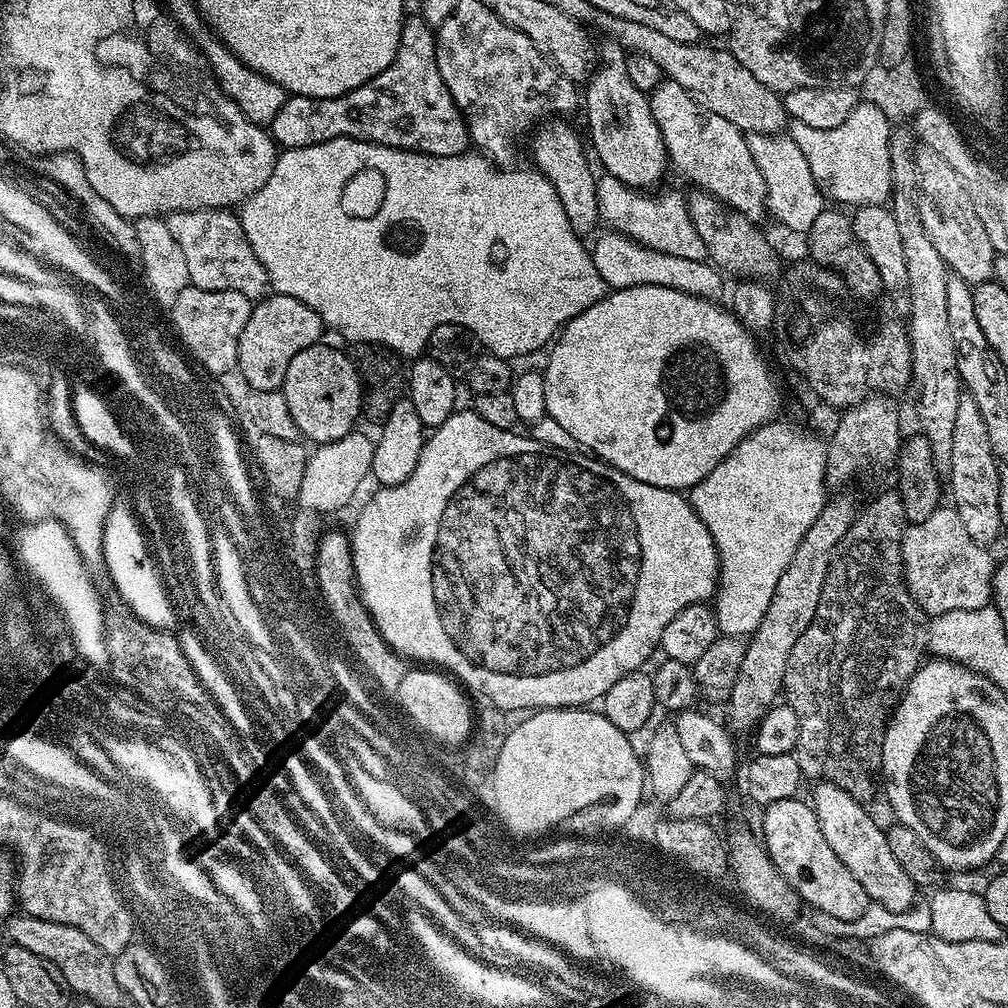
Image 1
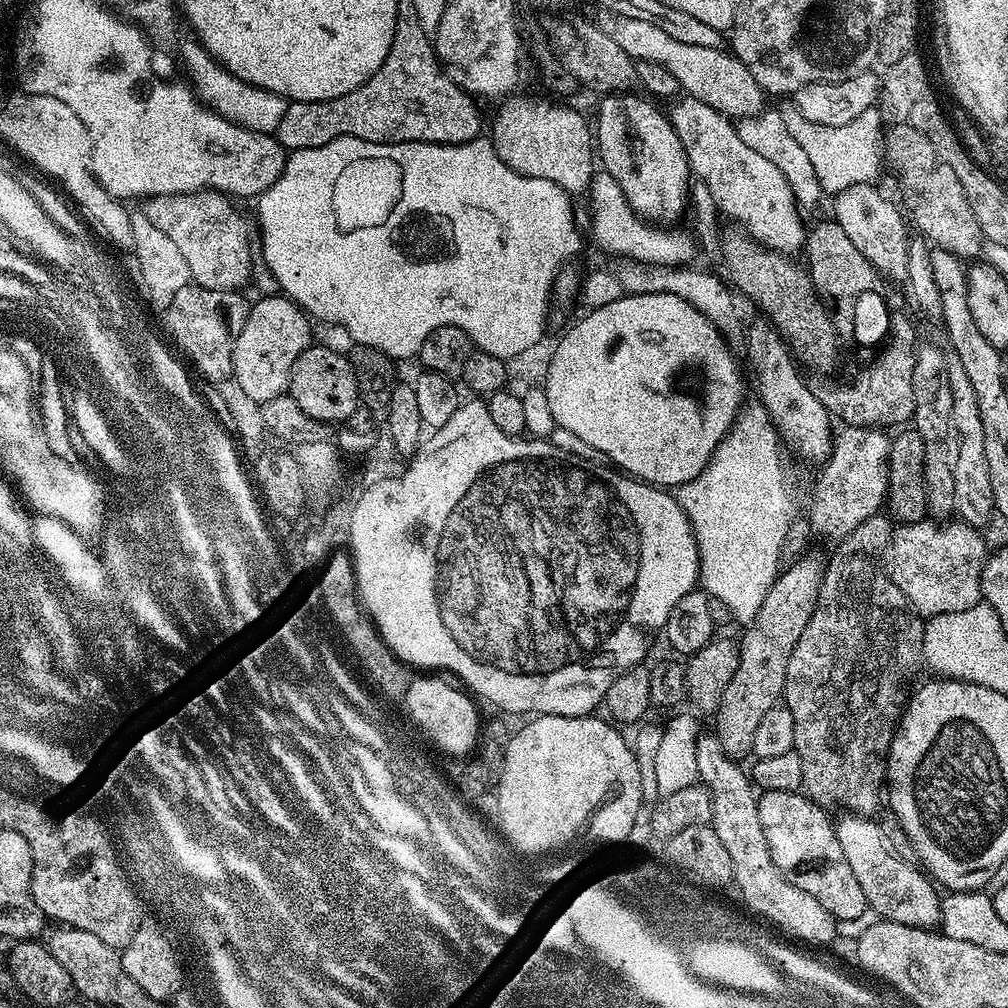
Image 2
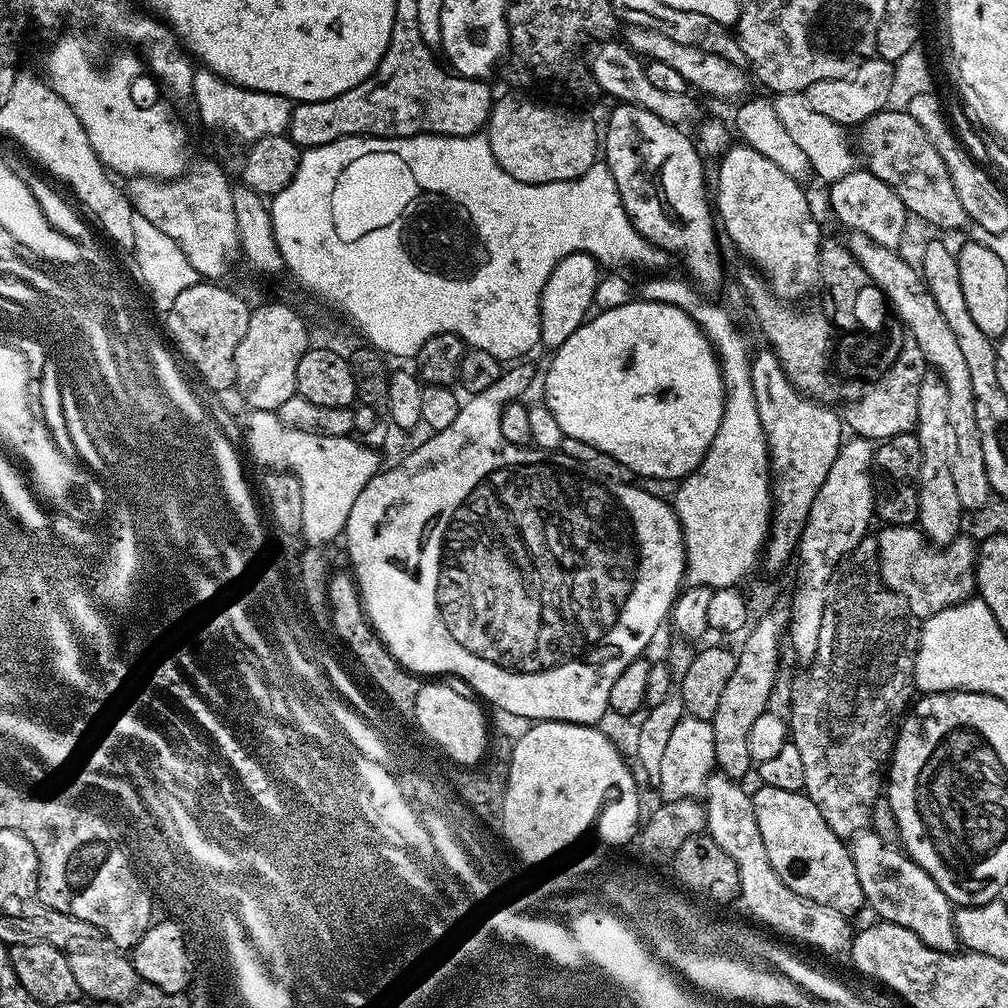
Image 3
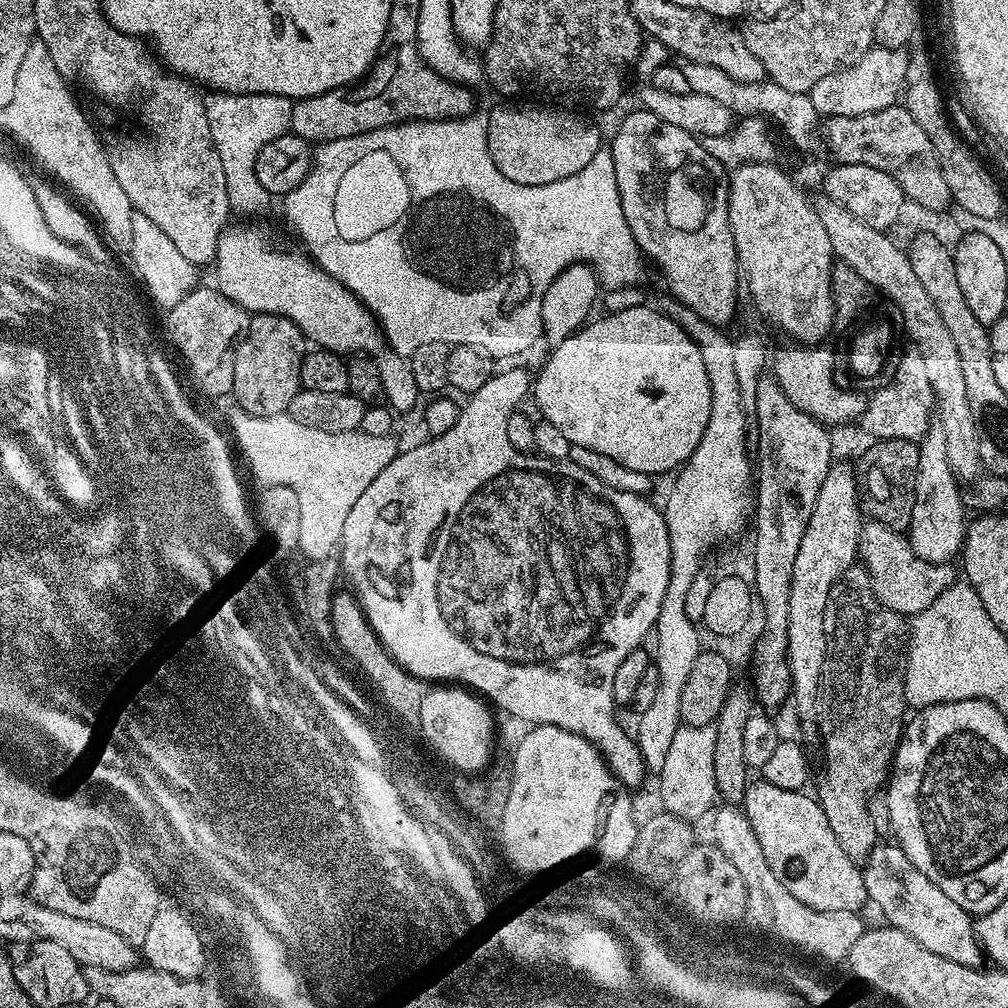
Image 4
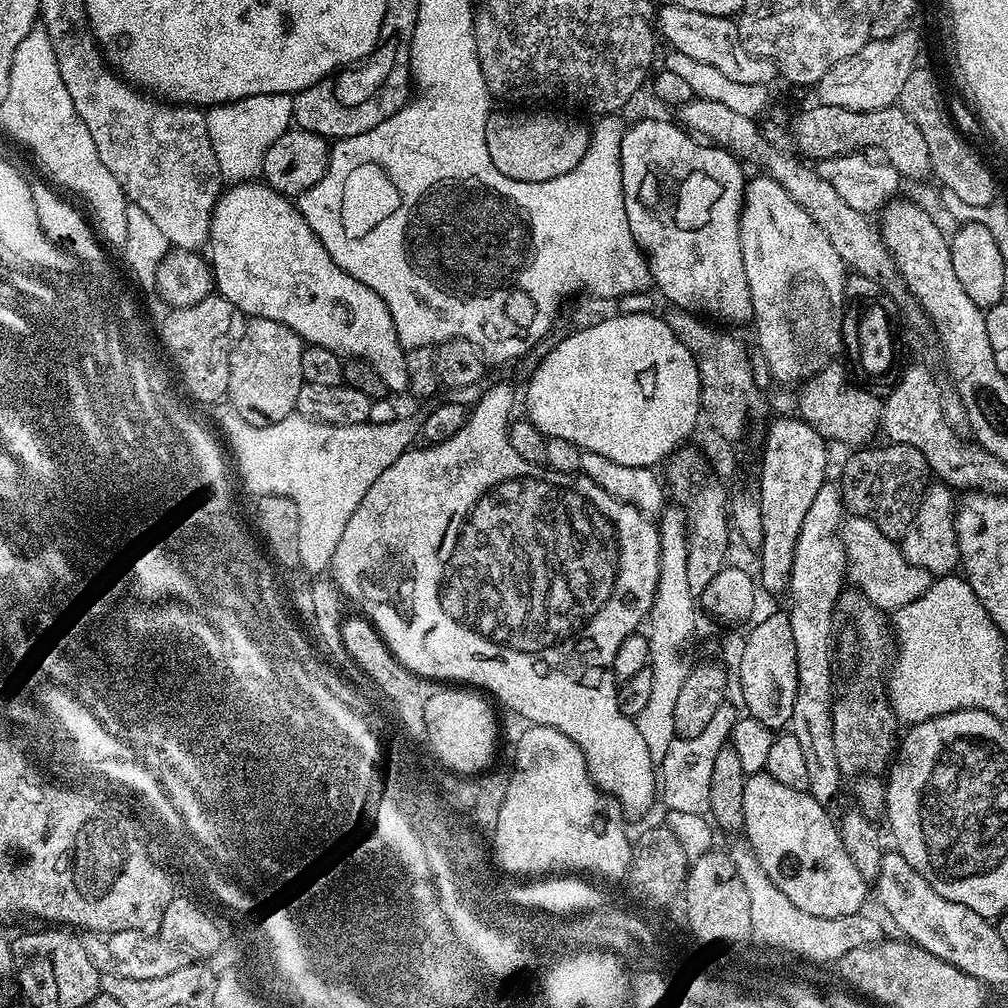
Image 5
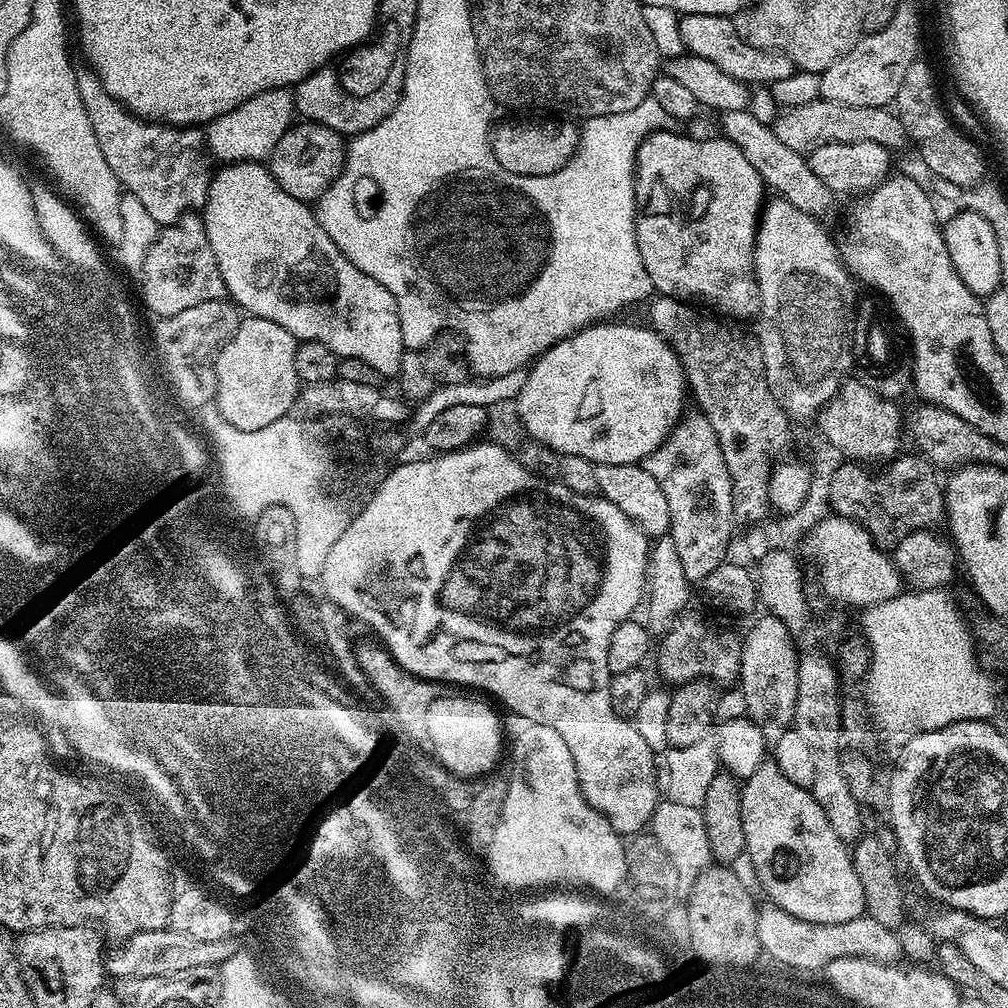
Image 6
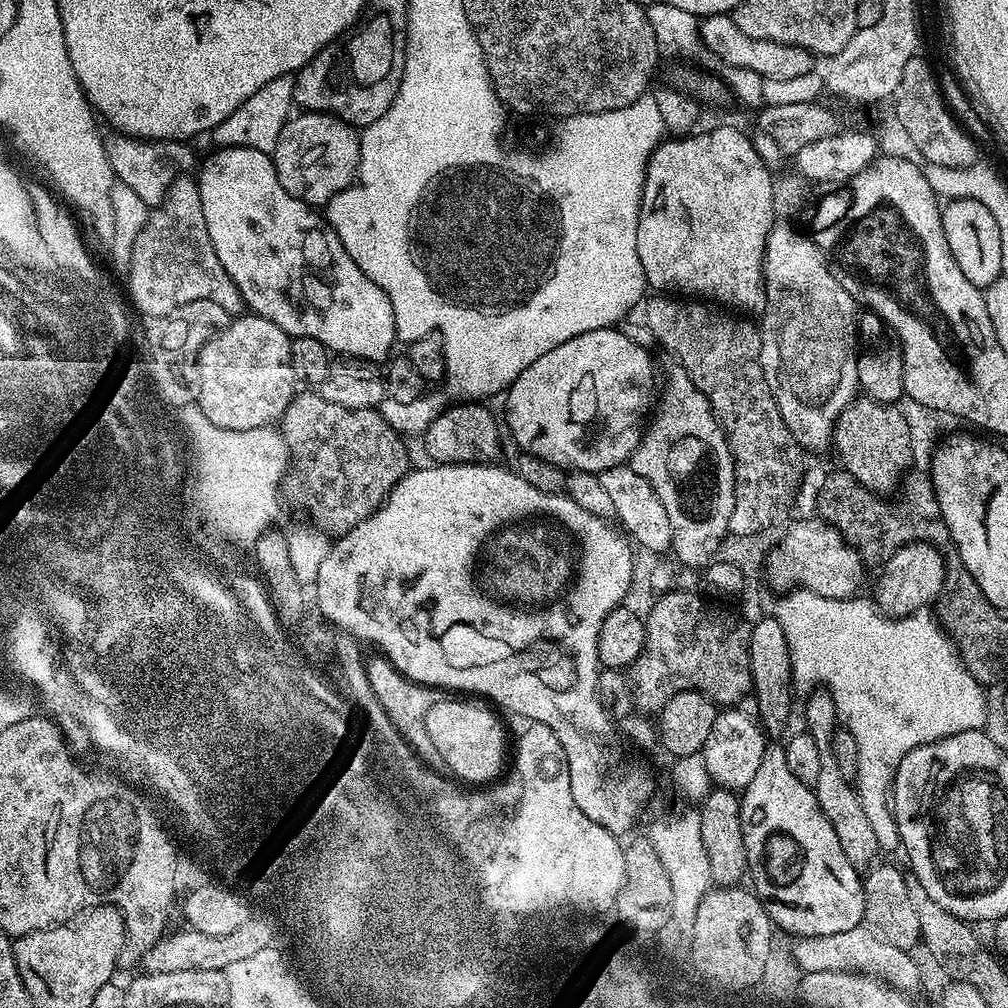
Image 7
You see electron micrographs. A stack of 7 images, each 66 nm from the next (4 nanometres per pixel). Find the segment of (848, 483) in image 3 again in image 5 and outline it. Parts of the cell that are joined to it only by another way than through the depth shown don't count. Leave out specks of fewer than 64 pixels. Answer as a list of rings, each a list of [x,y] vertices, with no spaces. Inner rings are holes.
[[[824,483],[811,502],[810,510],[802,522],[801,532],[797,536],[792,575],[787,587],[787,591],[792,592],[792,608],[790,607],[788,616],[794,632],[798,672],[797,700],[794,702],[790,734],[798,738],[802,751],[806,753],[806,766],[810,773],[807,791],[821,802],[834,799],[839,794],[842,783],[832,733],[832,609],[836,607],[836,599],[846,584],[844,543],[840,540],[840,525],[845,519],[846,509],[840,498],[839,483]]]

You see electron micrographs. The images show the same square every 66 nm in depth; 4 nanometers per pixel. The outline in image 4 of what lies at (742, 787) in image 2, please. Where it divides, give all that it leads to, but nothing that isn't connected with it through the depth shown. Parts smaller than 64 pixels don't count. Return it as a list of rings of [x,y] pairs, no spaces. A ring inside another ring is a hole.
[[[721,803],[715,809],[711,820],[713,832],[711,835],[714,841],[723,845],[724,851],[743,872],[751,896],[752,916],[755,916],[756,921],[764,925],[764,928],[780,932],[781,936],[788,937],[788,940],[808,945],[813,957],[821,956],[824,960],[840,961],[847,958],[852,944],[858,942],[858,938],[862,938],[866,931],[863,915],[850,910],[814,910],[806,906],[806,902],[798,902],[798,898],[794,898],[794,894],[790,894],[790,890],[786,890],[786,886],[778,882],[774,870],[766,866],[766,858],[762,858],[762,845],[758,843],[758,834],[754,834],[743,807]]]

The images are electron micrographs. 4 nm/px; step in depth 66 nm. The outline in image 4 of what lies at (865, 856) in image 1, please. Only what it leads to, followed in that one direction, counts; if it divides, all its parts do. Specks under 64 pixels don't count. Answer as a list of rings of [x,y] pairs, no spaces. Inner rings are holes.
[[[880,842],[863,861],[862,871],[864,885],[868,891],[868,900],[893,928],[902,930],[914,938],[930,954],[938,954],[938,958],[950,958],[950,962],[958,962],[958,966],[979,968],[985,963],[986,956],[976,938],[973,917],[958,902],[954,902],[922,870],[918,870],[906,858],[906,854],[895,842]]]

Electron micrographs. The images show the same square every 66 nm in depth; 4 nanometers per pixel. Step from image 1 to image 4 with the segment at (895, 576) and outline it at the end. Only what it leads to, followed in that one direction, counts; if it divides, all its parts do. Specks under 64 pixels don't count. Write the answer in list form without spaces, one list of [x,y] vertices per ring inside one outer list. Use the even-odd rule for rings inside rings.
[[[853,566],[847,568],[838,578],[838,582],[830,590],[830,598],[826,602],[826,638],[828,639],[828,657],[824,663],[824,678],[822,681],[822,716],[824,712],[824,721],[818,724],[818,741],[824,747],[824,773],[820,776],[820,793],[818,799],[822,810],[826,814],[826,822],[830,822],[830,830],[834,830],[834,838],[838,838],[838,846],[846,850],[846,854],[851,860],[863,862],[878,843],[878,837],[874,830],[873,822],[870,818],[868,803],[872,796],[881,791],[882,785],[887,781],[890,775],[890,769],[893,760],[896,759],[896,747],[900,744],[900,738],[904,734],[906,715],[906,701],[904,698],[904,671],[908,665],[908,637],[910,635],[910,624],[899,612],[890,610],[882,601],[876,597],[872,589],[870,574],[863,566]]]

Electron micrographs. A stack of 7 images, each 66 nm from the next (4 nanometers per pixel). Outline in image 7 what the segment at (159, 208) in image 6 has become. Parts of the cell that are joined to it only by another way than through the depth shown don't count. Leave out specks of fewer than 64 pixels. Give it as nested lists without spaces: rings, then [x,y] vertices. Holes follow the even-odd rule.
[[[123,134],[104,136],[106,158],[112,167],[113,177],[119,183],[137,191],[138,198],[149,206],[161,204],[179,176],[191,173],[197,167],[198,159],[182,140],[137,140],[134,136]]]

